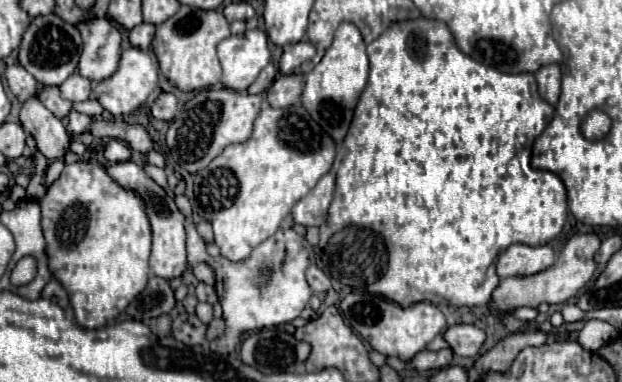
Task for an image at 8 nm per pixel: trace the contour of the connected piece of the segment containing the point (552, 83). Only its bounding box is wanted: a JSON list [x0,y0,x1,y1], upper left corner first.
[535,65,561,105]

